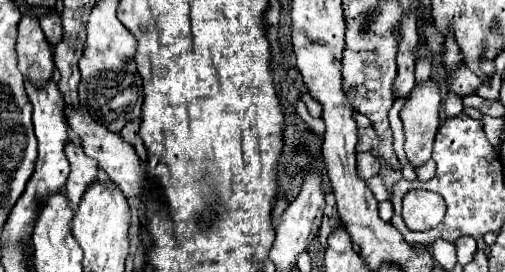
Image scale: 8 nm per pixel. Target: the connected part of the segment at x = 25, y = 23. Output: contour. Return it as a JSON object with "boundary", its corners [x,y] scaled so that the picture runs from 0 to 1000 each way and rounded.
{"boundary":[[[44,59],[36,88],[36,250],[63,309],[83,324],[107,265],[103,176],[67,59]]]}

